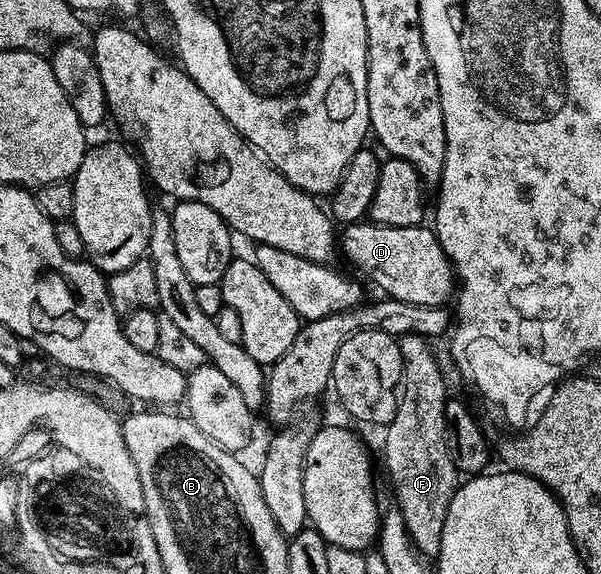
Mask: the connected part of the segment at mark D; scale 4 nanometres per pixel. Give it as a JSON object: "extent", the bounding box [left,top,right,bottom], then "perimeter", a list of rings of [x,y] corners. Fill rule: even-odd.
{"extent":[338,220,458,306],"perimeter":[[[361,220],[343,227],[338,238],[338,250],[378,289],[384,290],[380,292],[387,297],[406,300],[406,304],[427,306],[442,306],[453,301],[458,286],[456,275],[431,225],[394,228],[371,220]]]}

